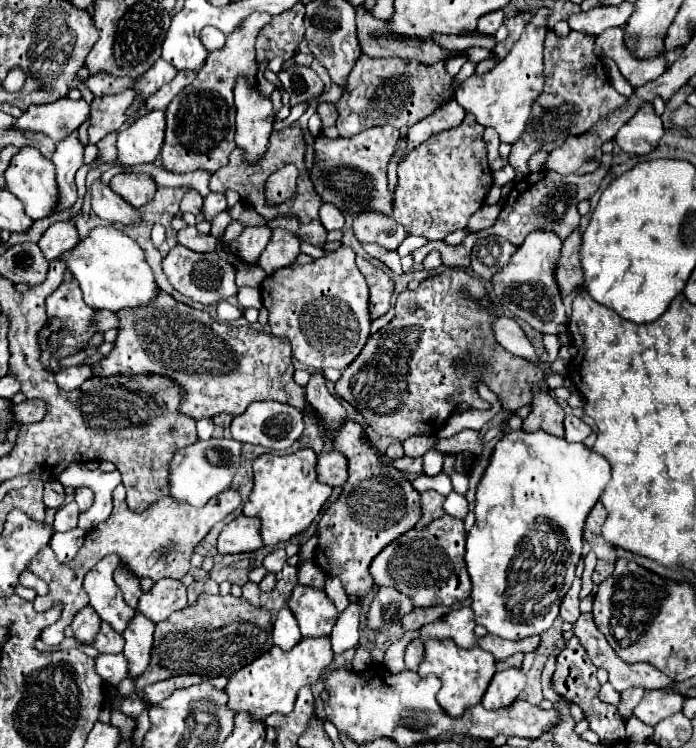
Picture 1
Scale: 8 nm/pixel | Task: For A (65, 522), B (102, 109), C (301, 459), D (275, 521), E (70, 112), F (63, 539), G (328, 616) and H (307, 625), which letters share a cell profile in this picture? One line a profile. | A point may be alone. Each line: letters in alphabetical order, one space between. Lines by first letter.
A
B
C D
E
F
G H

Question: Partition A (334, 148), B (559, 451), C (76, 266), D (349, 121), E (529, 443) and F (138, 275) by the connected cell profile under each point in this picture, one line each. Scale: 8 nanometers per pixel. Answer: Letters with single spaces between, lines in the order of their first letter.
A
B E
C F
D

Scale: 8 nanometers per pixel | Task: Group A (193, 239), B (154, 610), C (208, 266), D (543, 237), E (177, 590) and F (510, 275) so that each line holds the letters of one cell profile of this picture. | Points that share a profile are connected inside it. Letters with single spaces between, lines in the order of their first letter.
A
B E
C
D F

